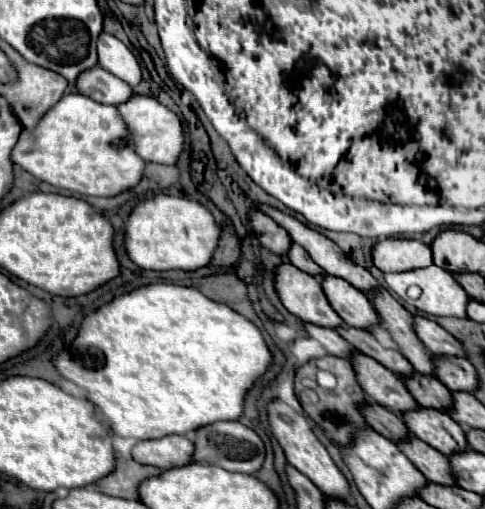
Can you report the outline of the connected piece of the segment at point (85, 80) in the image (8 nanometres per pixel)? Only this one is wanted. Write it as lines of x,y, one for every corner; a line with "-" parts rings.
91,67
91,69
85,69
83,73
79,73
73,87
79,95
91,97
93,101
107,103
107,105
123,103
125,99
129,99
133,95
133,89
127,83
123,83
121,79
113,77
111,73
99,69
99,67

